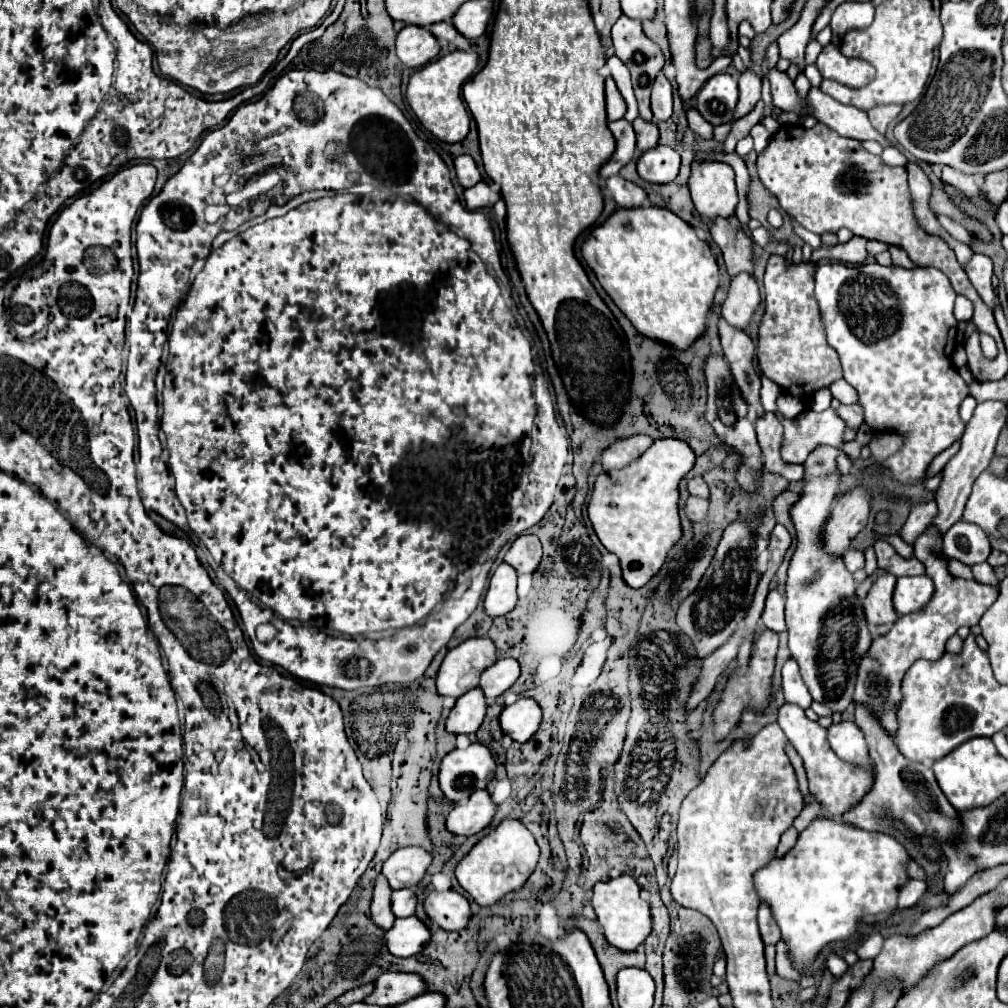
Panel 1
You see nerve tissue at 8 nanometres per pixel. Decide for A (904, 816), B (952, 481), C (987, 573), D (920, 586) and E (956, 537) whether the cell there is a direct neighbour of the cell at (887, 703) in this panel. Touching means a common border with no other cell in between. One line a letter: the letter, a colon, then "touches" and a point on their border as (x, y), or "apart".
A: touches (876, 718)
B: touches (936, 530)
C: touches (986, 584)
D: touches (928, 601)
E: touches (940, 544)

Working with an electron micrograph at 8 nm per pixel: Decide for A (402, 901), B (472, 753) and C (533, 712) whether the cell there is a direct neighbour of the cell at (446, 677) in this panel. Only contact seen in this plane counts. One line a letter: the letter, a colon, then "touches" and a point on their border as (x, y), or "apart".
A: apart
B: apart
C: apart

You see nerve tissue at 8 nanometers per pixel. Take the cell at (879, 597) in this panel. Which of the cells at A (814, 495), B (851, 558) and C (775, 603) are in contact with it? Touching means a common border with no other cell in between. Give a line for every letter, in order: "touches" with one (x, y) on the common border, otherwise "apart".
A: touches (863, 614)
B: apart
C: apart

